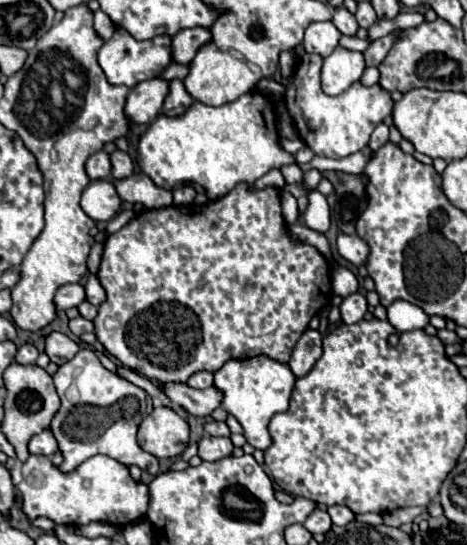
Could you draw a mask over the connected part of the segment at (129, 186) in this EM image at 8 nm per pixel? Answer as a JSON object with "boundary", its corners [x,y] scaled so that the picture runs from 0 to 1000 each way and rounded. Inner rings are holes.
{"boundary":[[[293,316],[276,327],[246,330],[233,327],[238,338],[246,338],[246,349],[255,352],[255,363],[281,374],[302,374],[310,382],[353,382],[370,374],[366,352],[336,345],[310,319]]]}

